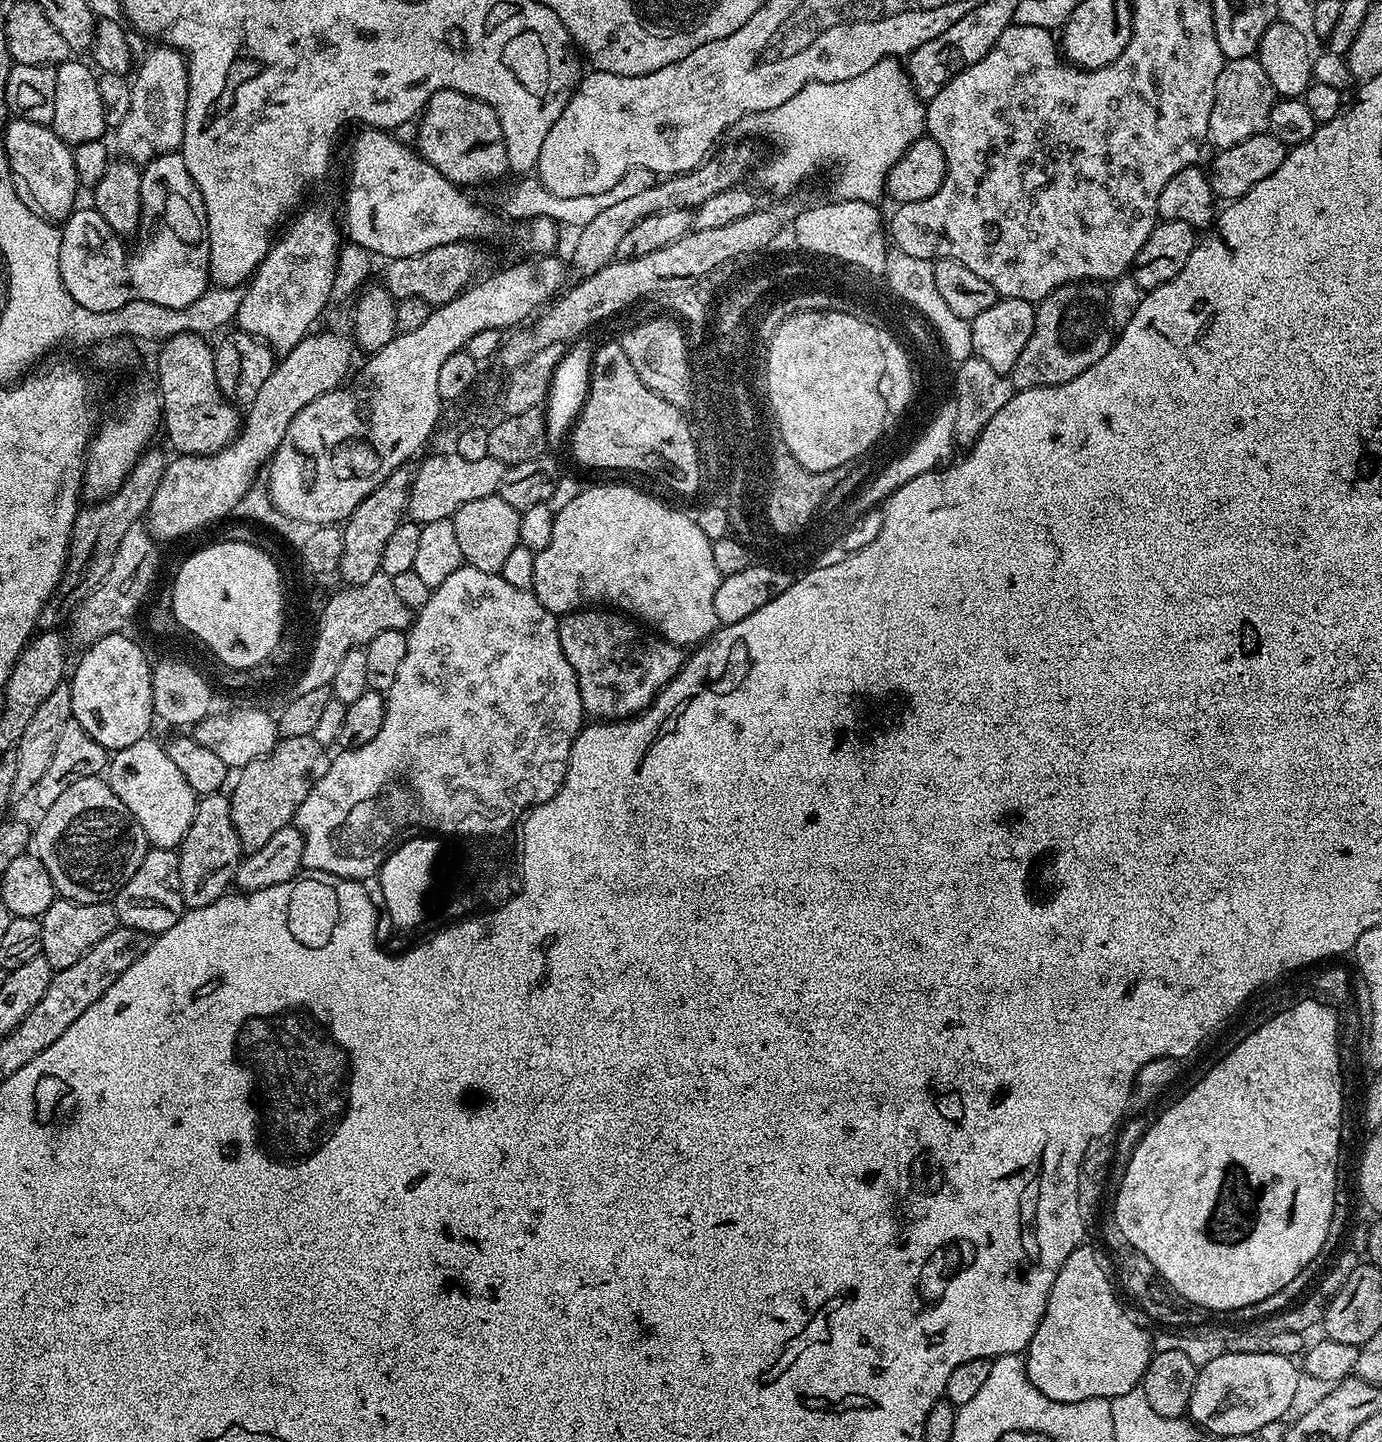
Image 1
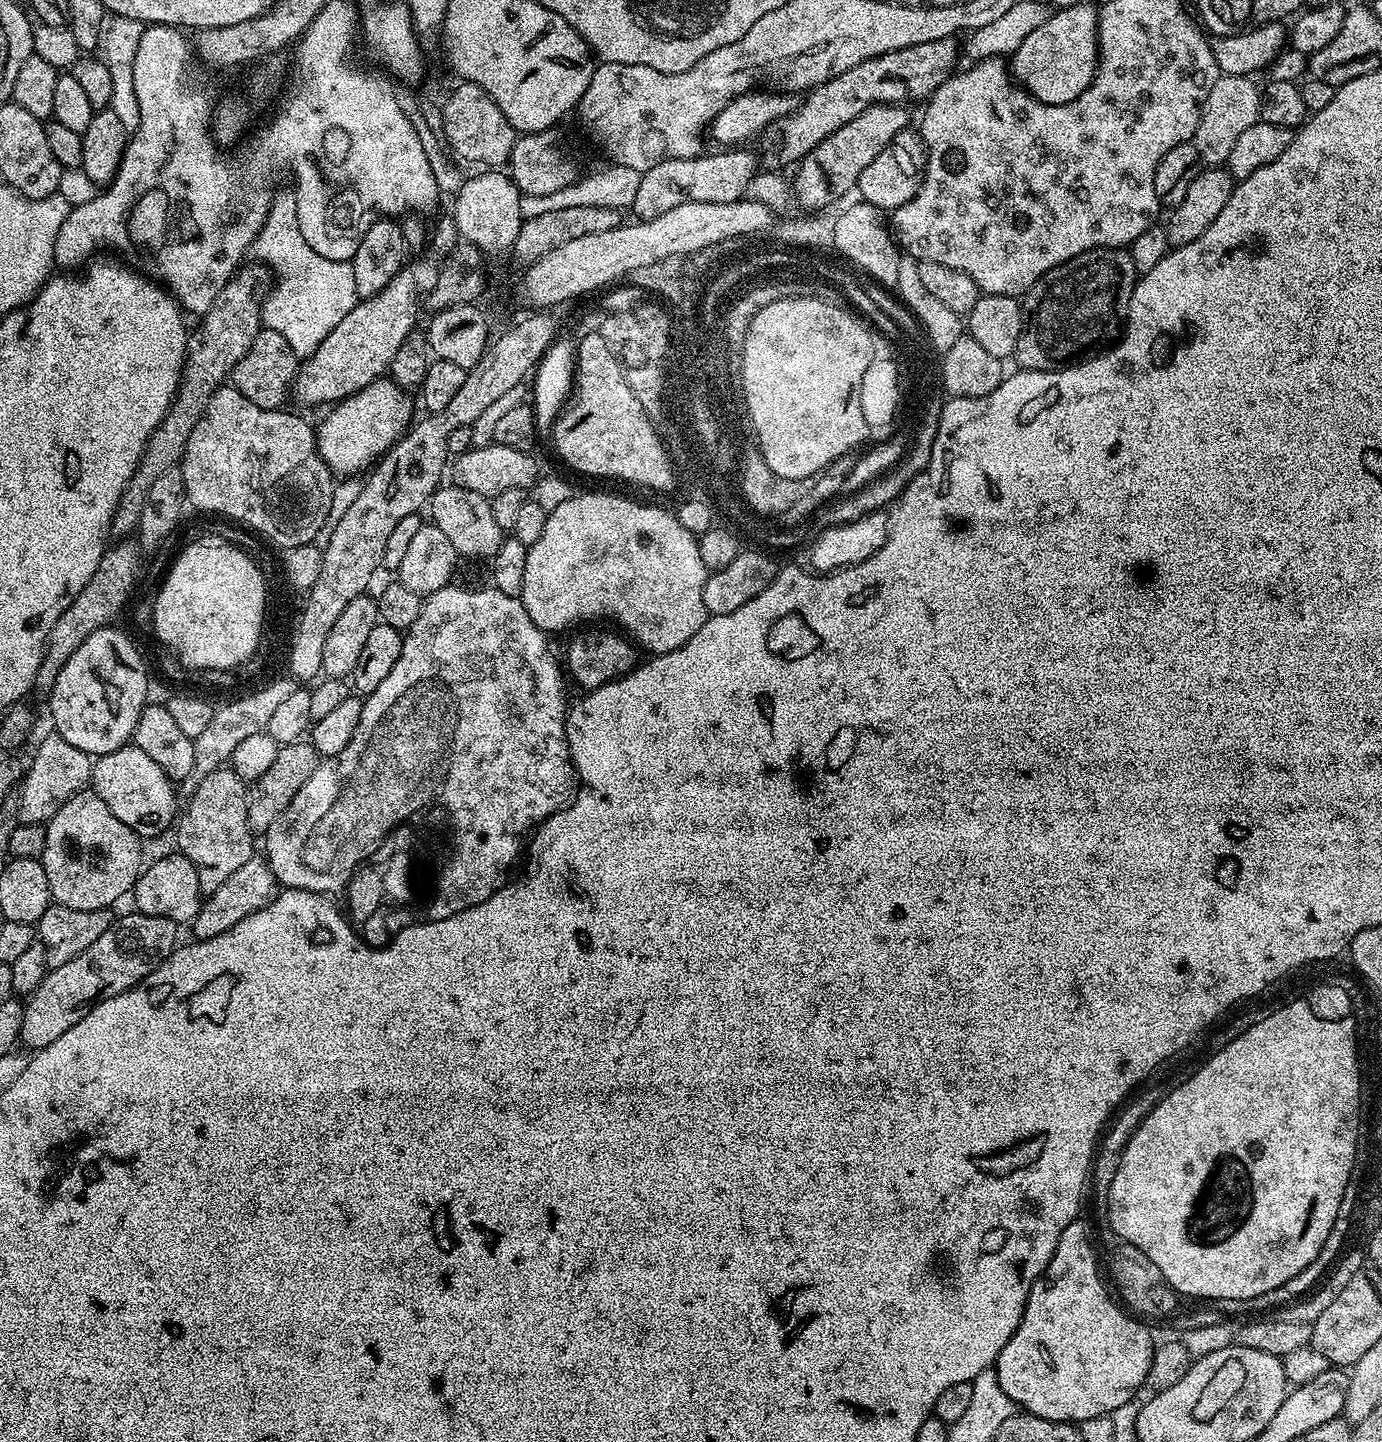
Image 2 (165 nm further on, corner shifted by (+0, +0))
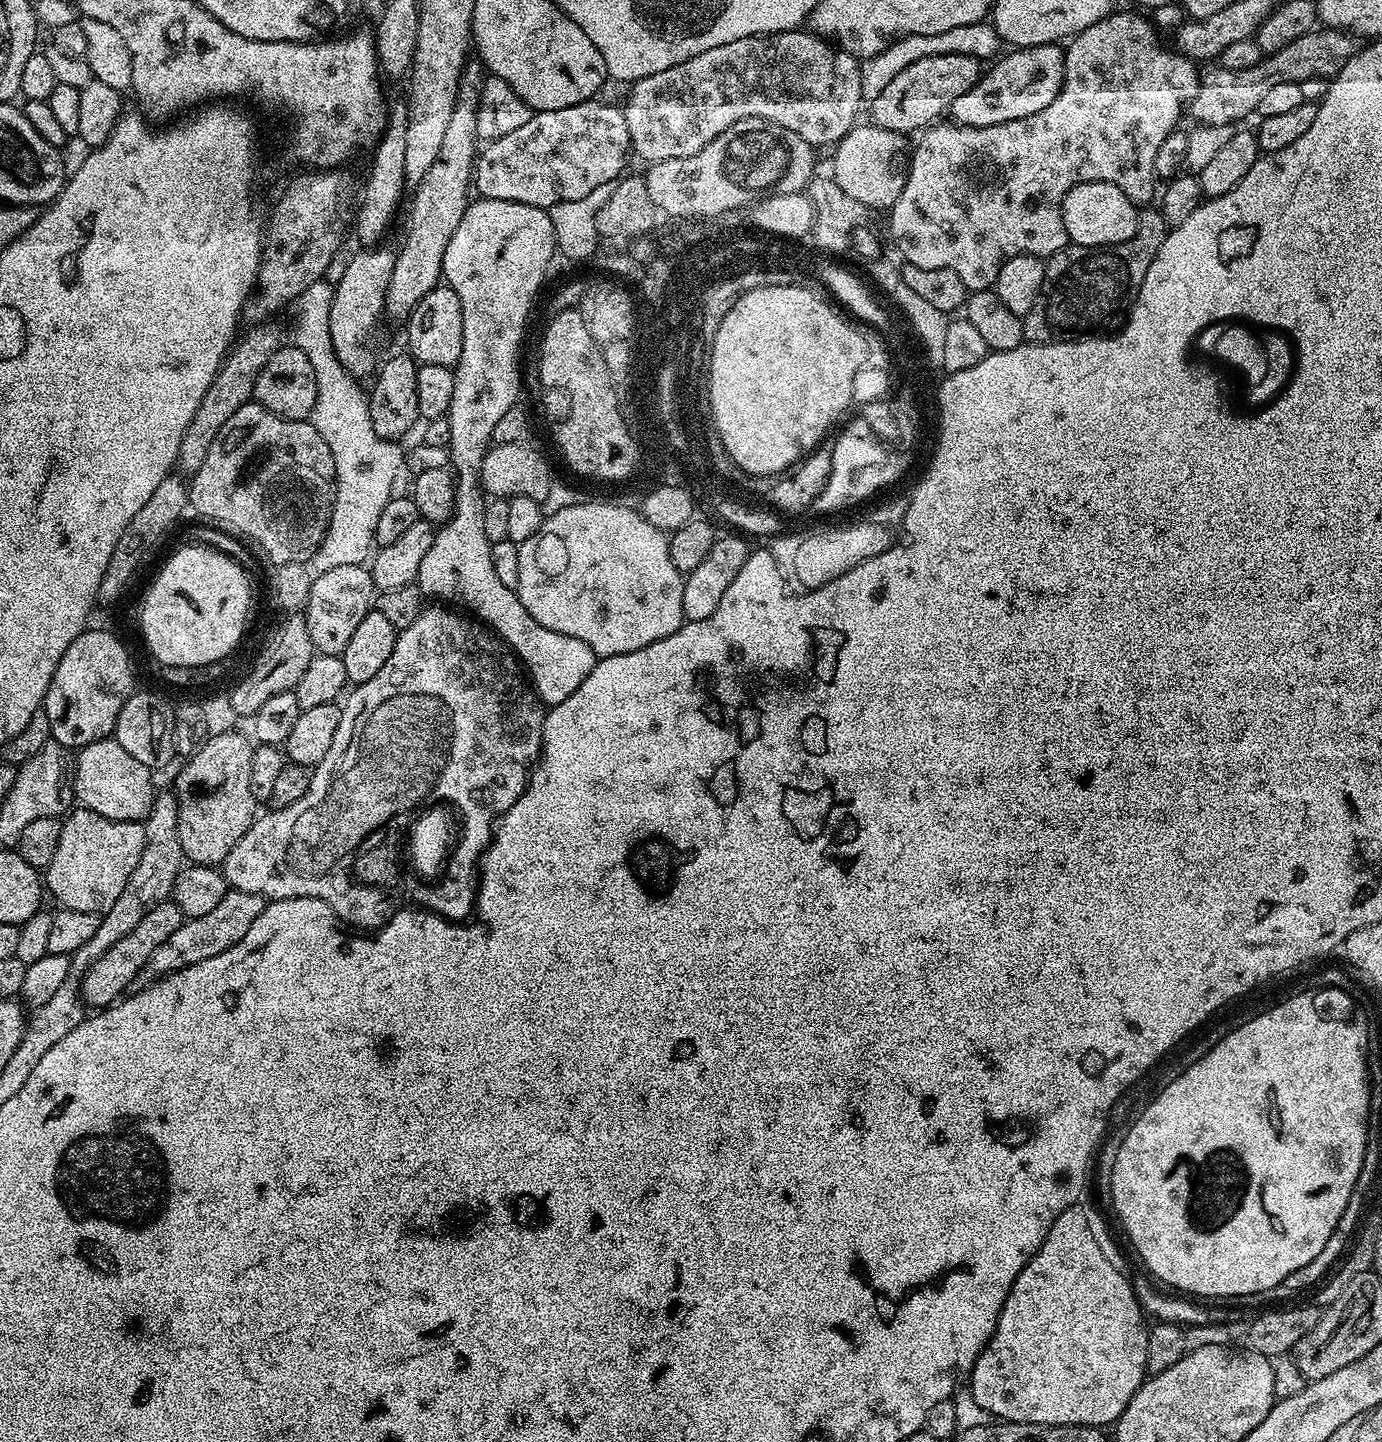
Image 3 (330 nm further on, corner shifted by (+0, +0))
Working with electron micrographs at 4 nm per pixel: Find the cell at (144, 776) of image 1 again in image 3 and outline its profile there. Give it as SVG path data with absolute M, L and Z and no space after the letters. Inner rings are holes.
M114 738L90 742L90 746L79 749L74 756L72 787L74 796L83 807L94 810L111 820L143 821L152 808L154 787L153 769L142 766L138 758L132 757Z

